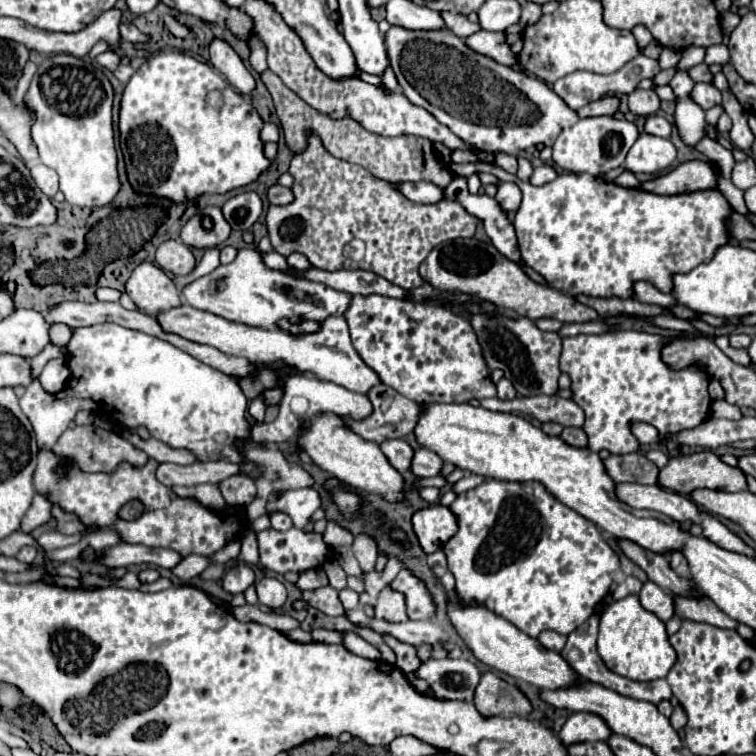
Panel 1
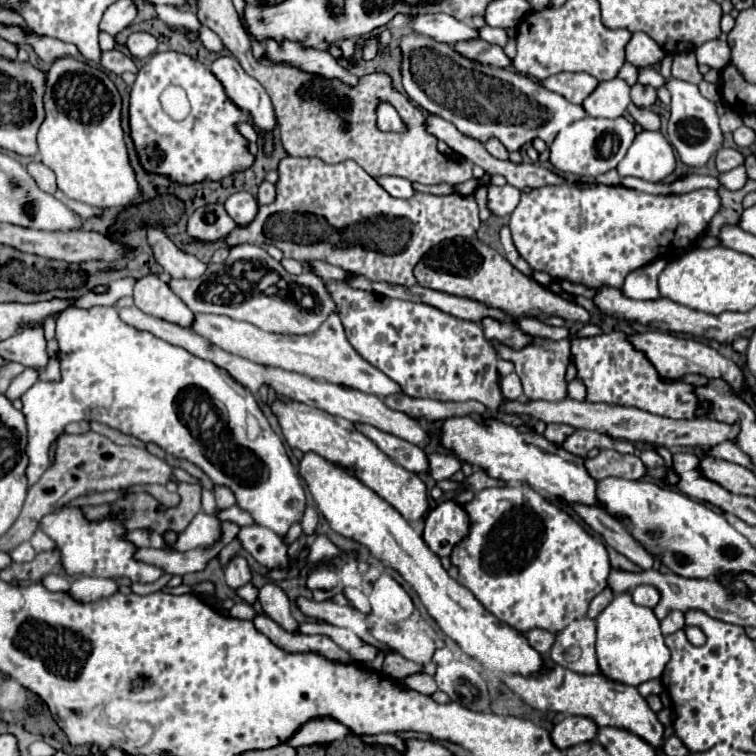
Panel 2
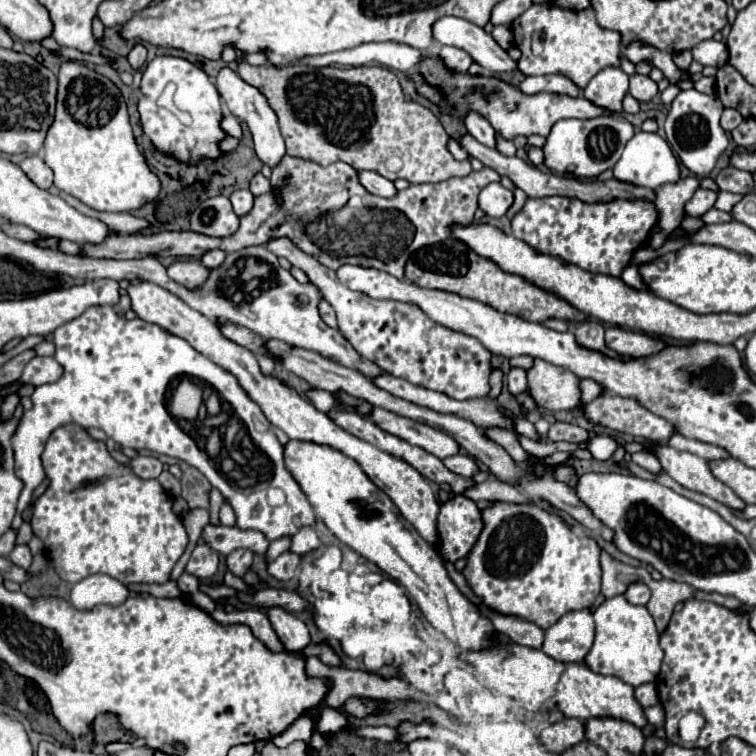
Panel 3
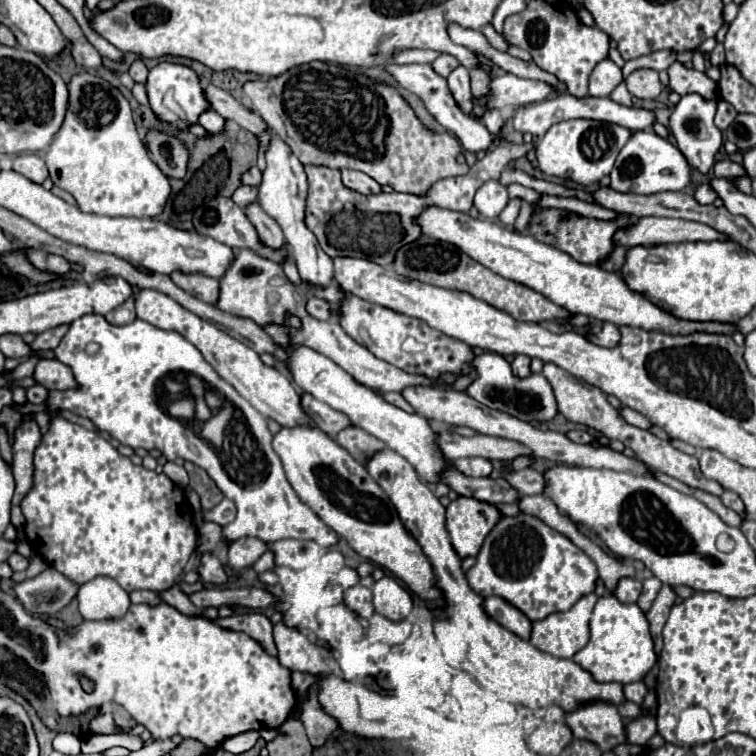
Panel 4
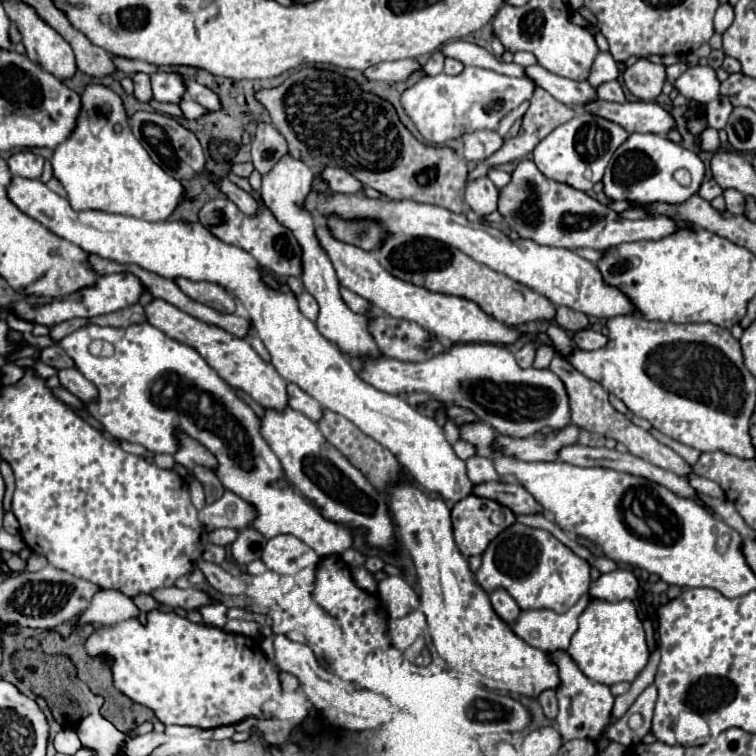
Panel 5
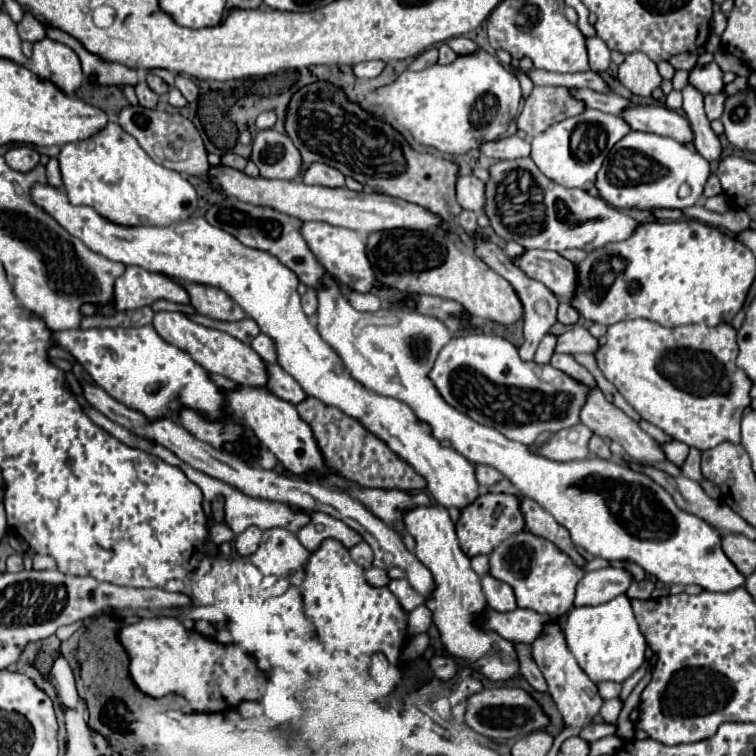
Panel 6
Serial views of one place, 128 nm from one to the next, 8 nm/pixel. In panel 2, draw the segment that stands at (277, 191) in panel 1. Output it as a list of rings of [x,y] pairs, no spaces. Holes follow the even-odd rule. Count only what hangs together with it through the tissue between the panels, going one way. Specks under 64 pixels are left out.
[[[262,182],[258,188],[258,202],[260,204],[270,204],[276,200],[276,186],[270,182]]]

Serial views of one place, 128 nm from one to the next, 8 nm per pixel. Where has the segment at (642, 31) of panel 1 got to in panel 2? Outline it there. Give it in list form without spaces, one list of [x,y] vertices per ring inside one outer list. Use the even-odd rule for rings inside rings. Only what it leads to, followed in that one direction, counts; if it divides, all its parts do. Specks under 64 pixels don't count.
[[[634,32],[626,46],[626,60],[636,66],[654,66],[664,58],[664,54],[666,52],[646,32]]]

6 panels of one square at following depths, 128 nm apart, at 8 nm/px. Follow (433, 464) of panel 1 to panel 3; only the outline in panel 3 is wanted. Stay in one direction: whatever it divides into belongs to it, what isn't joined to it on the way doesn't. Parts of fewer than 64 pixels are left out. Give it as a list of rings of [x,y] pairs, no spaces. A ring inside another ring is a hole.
[[[456,454],[456,456],[444,458],[442,462],[444,462],[444,466],[446,466],[450,472],[454,472],[454,474],[458,474],[458,476],[464,476],[464,478],[470,478],[470,476],[474,476],[474,474],[478,472],[476,462],[474,462],[470,456],[466,456],[466,454]]]

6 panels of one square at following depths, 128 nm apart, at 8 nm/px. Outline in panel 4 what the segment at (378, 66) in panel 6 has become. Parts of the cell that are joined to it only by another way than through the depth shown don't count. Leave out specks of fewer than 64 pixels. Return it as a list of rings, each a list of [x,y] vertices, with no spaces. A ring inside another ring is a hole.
[[[388,64],[386,70],[398,80],[398,84],[406,90],[410,90],[412,94],[416,94],[424,106],[428,108],[428,112],[450,132],[456,134],[456,138],[460,140],[460,144],[470,150],[470,152],[480,152],[480,150],[486,150],[492,142],[494,142],[494,136],[486,130],[486,126],[482,122],[476,122],[472,118],[468,118],[466,114],[462,114],[462,110],[456,106],[456,100],[448,88],[448,82],[446,78],[442,78],[440,74],[434,72],[434,68],[430,64],[408,64],[408,66],[398,66],[398,64]]]

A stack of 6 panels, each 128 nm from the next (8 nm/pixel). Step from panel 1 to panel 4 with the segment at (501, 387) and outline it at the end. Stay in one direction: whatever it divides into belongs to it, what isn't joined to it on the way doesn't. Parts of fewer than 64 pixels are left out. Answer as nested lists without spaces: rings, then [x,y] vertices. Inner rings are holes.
[[[516,356],[512,362],[512,372],[518,378],[530,376],[530,358],[528,356]]]

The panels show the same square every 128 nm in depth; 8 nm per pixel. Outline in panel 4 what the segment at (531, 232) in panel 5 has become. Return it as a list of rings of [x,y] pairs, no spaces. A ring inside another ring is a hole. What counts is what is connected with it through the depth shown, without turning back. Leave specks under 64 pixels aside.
[[[638,218],[636,224],[624,232],[616,232],[618,246],[658,246],[668,242],[712,242],[730,240],[726,234],[708,224],[680,220],[680,218]]]

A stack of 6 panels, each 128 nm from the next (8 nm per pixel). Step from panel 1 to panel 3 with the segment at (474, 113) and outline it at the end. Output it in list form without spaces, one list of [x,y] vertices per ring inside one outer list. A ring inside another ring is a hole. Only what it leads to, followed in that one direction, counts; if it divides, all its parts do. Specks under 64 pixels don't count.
[[[424,56],[422,62],[416,66],[418,74],[424,78],[424,84],[440,90],[444,96],[446,104],[454,108],[454,118],[464,120],[470,112],[476,112],[492,124],[492,128],[504,138],[504,140],[514,140],[516,136],[548,136],[552,126],[558,120],[564,118],[596,118],[602,116],[604,110],[596,108],[592,102],[584,100],[584,96],[570,98],[566,94],[524,94],[518,86],[504,82],[496,76],[484,76],[484,74],[458,74],[442,62],[440,56]]]

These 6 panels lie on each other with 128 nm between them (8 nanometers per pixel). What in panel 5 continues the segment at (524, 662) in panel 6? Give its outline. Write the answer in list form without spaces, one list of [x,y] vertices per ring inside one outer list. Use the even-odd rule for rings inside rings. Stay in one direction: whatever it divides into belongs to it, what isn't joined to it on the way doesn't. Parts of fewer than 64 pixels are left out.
[[[542,692],[540,694],[540,706],[542,706],[546,718],[554,720],[558,716],[558,700],[556,700],[554,692]]]

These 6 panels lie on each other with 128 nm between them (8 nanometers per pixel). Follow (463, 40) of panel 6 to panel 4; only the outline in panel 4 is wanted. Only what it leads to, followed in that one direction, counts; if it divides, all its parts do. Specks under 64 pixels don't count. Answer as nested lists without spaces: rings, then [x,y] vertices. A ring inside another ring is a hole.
[[[398,50],[392,54],[394,64],[432,64],[440,56],[434,50]]]

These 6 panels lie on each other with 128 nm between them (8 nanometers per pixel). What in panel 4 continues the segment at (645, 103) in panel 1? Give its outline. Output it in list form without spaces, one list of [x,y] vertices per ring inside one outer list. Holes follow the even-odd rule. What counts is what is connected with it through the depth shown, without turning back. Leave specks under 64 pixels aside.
[[[636,70],[626,78],[628,92],[636,98],[656,98],[662,92],[658,72],[654,70]]]

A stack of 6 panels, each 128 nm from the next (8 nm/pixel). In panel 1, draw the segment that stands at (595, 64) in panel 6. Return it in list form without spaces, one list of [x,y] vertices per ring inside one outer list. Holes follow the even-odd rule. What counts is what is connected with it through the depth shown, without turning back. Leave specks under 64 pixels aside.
[[[606,96],[604,100],[596,100],[586,104],[584,108],[578,110],[578,118],[588,118],[588,116],[612,116],[618,110],[618,98],[616,96]]]

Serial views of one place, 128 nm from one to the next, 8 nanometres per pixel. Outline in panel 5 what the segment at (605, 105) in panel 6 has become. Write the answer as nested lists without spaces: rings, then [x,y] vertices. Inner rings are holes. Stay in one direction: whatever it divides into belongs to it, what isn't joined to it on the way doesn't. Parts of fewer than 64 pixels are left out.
[[[538,64],[526,66],[524,72],[526,72],[526,76],[530,80],[534,80],[536,86],[544,88],[558,102],[562,102],[566,106],[584,106],[586,102],[596,98],[596,92],[594,92],[594,88],[588,82],[574,82],[574,80],[556,76],[552,72],[548,72],[546,68],[538,66]]]

